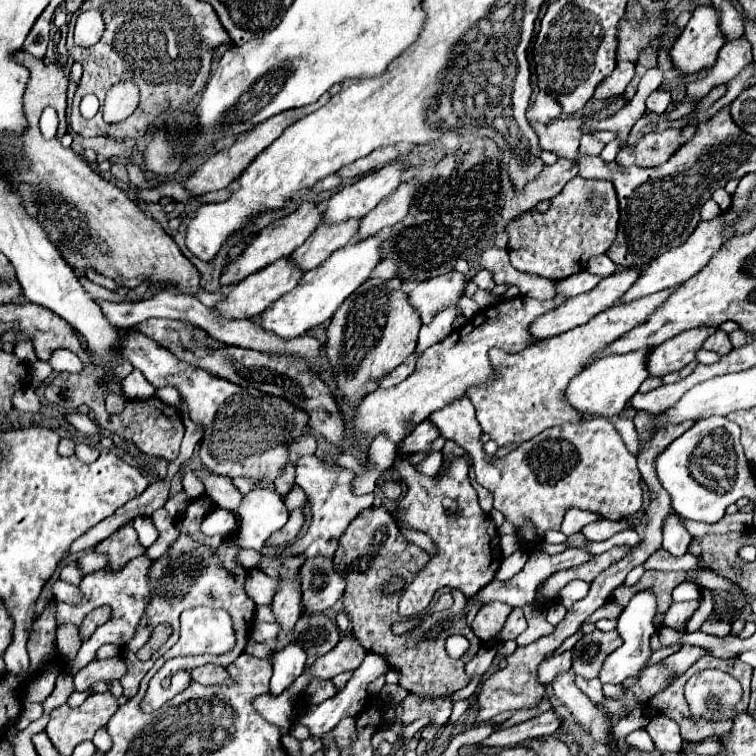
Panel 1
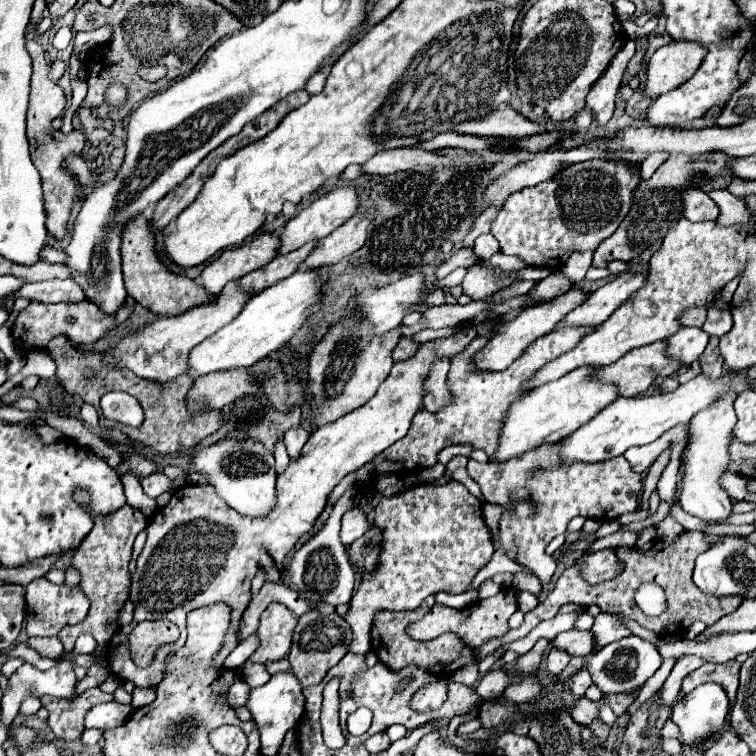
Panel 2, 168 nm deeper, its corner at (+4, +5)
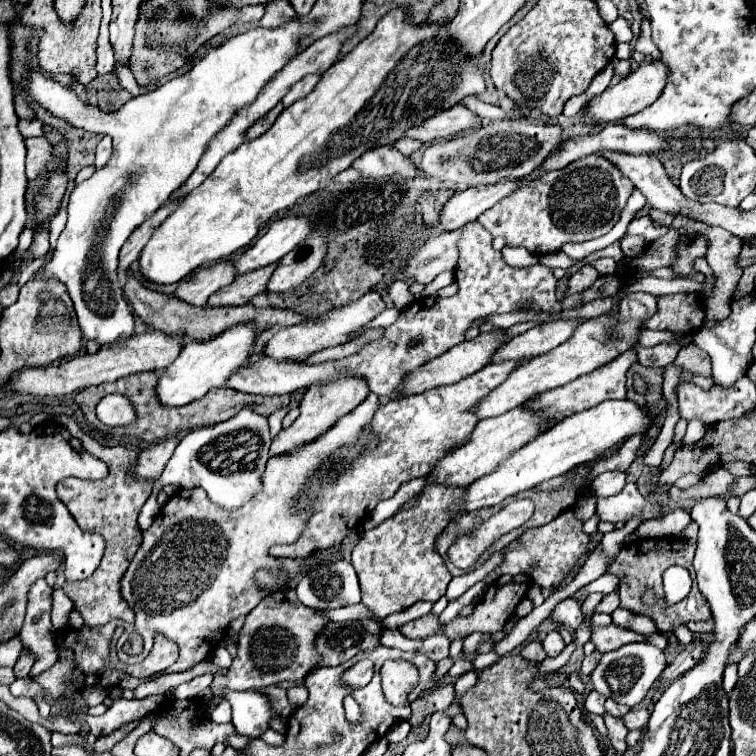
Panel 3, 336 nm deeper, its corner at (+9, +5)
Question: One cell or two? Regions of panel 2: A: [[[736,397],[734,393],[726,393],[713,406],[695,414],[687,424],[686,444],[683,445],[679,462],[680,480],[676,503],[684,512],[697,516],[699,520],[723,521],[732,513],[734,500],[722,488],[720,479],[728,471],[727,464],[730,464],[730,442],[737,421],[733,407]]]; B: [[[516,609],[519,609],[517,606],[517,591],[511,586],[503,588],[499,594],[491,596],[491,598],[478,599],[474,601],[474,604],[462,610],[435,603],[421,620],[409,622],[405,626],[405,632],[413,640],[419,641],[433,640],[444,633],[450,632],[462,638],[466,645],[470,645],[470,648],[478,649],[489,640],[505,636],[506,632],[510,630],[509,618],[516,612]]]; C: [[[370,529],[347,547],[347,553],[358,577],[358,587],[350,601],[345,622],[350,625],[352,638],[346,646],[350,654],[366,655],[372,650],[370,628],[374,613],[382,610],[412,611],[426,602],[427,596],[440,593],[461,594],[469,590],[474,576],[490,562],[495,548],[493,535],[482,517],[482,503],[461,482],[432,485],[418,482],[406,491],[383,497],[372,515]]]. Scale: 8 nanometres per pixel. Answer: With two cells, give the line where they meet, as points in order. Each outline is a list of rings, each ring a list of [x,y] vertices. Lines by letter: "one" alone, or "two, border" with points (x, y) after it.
A: one
B: one
C: two, border (373, 522), (382, 536), (381, 549), (378, 554), (378, 565), (372, 572), (358, 580)

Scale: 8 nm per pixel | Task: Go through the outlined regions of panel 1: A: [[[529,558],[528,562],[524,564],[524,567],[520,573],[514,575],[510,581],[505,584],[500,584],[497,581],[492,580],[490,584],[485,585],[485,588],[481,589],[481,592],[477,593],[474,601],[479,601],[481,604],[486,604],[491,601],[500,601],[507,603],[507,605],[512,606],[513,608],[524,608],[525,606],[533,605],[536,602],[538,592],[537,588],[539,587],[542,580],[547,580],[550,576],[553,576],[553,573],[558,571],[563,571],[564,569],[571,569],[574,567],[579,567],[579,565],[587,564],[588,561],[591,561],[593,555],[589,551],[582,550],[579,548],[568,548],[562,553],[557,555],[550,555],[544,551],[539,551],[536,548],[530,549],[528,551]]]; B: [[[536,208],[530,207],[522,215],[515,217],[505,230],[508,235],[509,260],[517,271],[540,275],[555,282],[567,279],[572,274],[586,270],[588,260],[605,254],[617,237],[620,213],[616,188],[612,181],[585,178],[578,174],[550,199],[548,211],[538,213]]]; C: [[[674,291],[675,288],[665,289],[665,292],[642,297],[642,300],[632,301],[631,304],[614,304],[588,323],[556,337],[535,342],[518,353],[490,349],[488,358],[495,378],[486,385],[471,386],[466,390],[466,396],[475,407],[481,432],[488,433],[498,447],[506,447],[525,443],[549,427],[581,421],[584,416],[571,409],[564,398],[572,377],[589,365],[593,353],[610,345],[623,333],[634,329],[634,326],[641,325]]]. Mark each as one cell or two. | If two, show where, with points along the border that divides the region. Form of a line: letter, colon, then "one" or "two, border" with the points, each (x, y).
A: one
B: one
C: one

